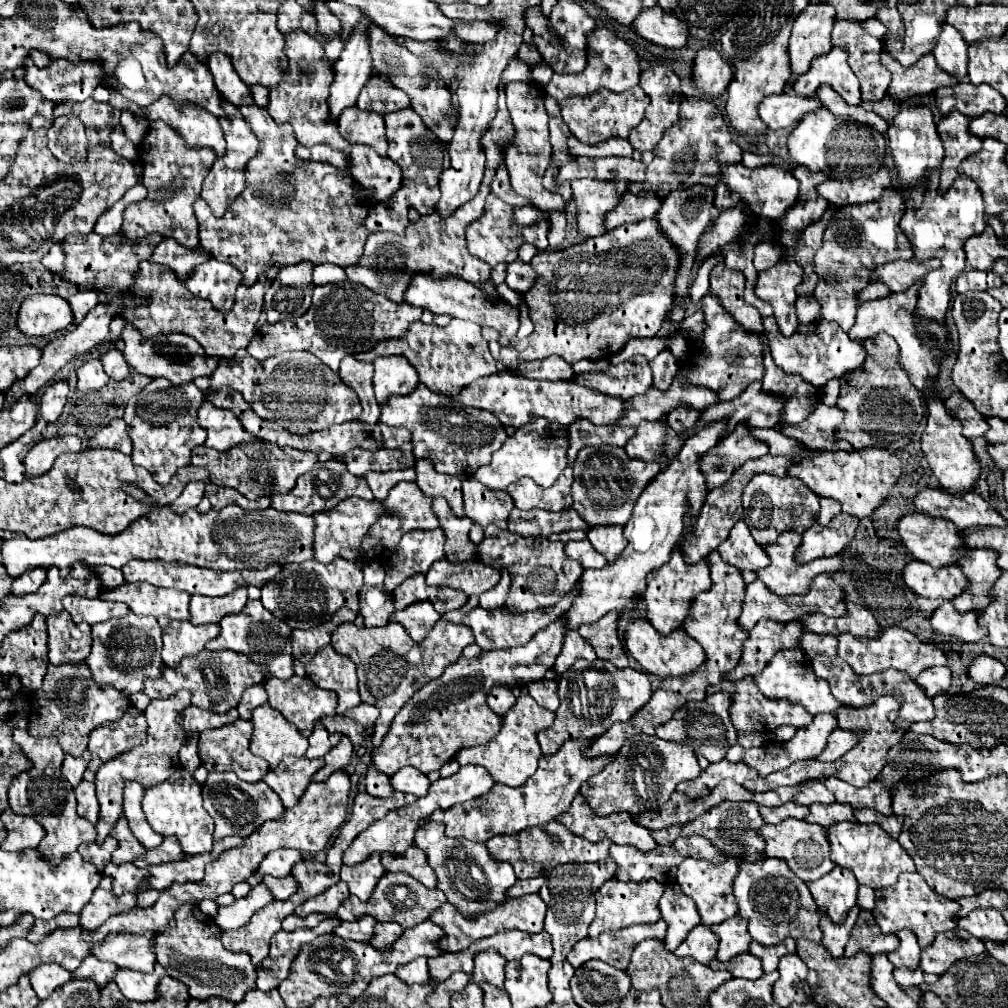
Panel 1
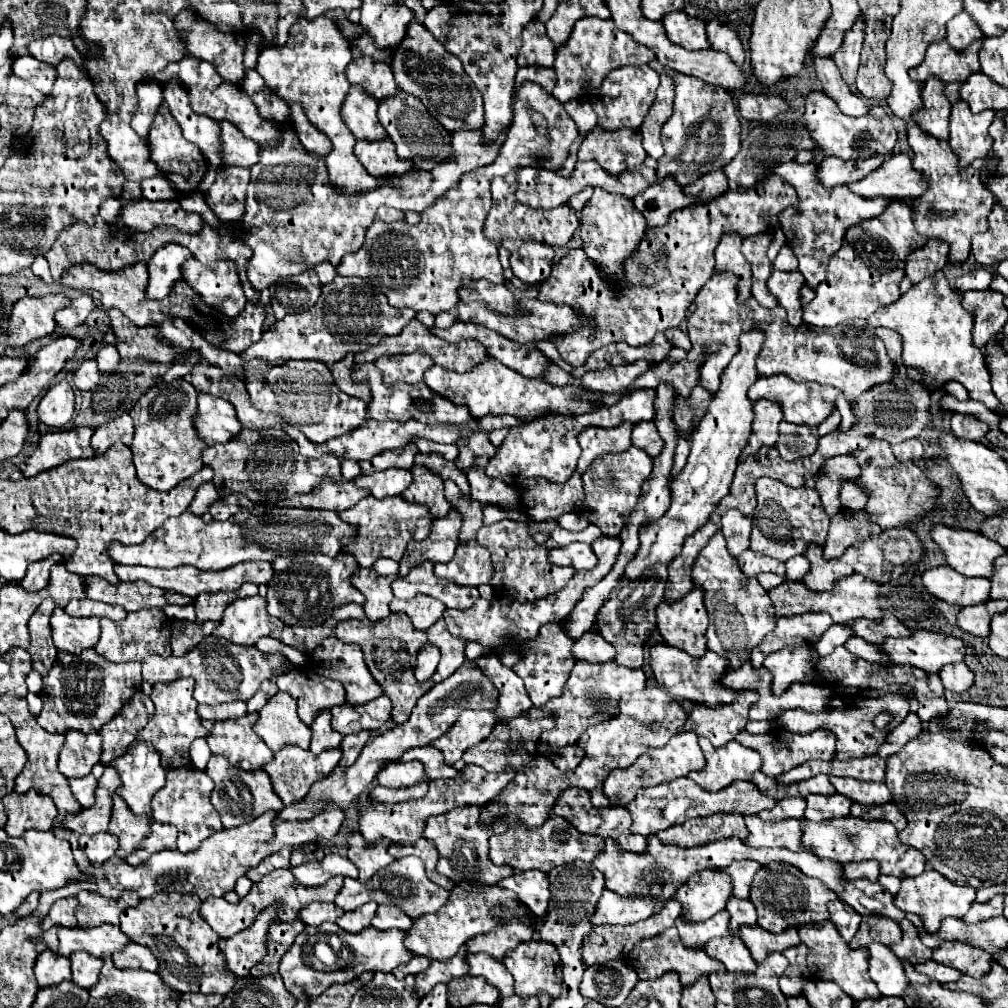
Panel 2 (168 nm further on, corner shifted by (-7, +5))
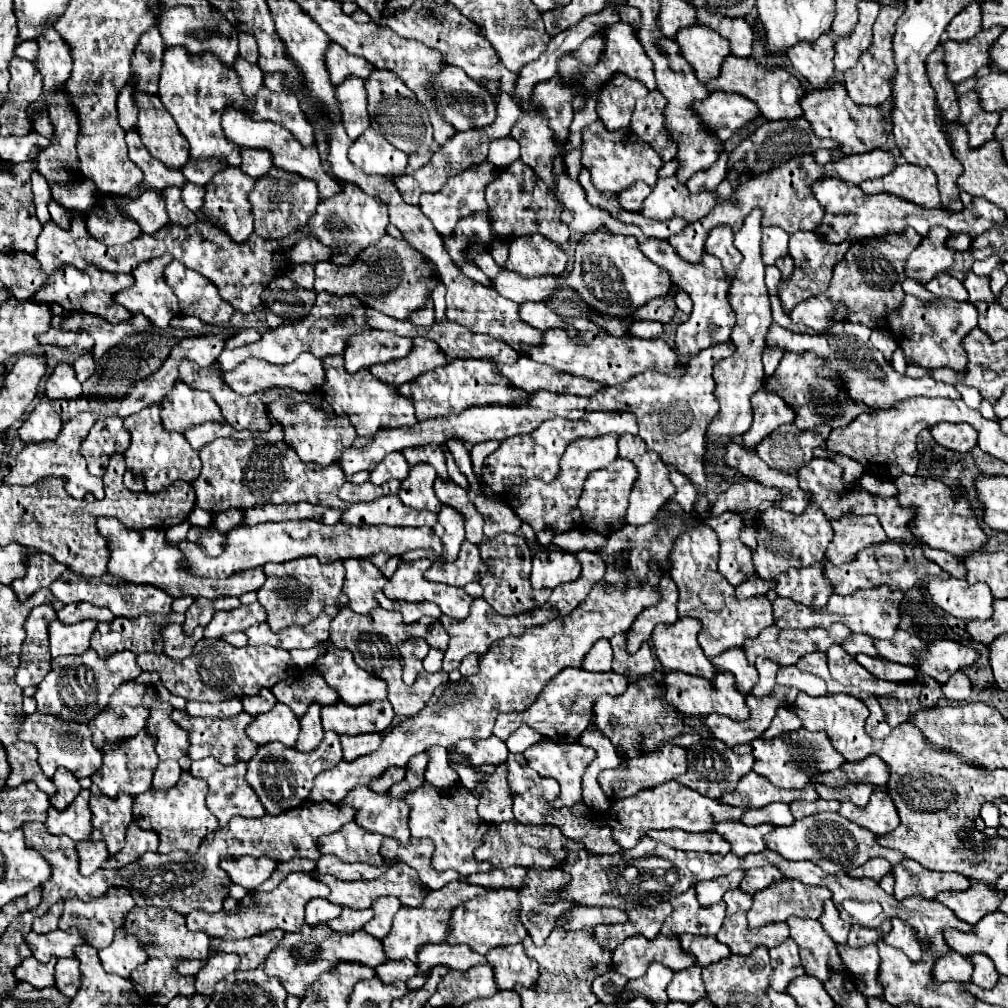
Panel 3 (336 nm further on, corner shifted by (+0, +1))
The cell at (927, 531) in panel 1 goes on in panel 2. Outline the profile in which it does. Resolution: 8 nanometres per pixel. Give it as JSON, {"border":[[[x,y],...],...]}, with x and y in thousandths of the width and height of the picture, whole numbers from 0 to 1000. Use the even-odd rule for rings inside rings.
{"border":[[[928,522],[924,532],[936,546],[939,560],[955,571],[983,573],[987,554],[999,548],[989,538],[983,538],[983,534],[977,530],[967,530],[961,526]]]}

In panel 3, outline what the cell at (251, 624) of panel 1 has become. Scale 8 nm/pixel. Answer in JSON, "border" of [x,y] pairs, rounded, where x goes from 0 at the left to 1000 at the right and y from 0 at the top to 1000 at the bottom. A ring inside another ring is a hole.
{"border":[[[252,597],[250,601],[214,607],[208,619],[202,623],[202,633],[220,633],[230,627],[242,627],[258,617],[264,617],[264,607],[256,597]]]}

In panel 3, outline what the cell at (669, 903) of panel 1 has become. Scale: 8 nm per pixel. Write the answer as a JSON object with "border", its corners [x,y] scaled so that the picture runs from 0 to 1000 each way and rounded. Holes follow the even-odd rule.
{"border":[[[728,863],[720,869],[714,869],[710,873],[698,873],[698,875],[690,875],[688,883],[690,883],[690,891],[696,899],[706,899],[710,895],[716,893],[716,887],[720,887],[726,881],[732,881],[734,873],[736,873],[738,865],[736,863]]]}

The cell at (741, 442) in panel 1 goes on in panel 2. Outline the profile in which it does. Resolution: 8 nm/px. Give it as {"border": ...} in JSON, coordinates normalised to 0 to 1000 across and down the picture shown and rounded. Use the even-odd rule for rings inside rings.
{"border":[[[751,397],[749,399],[749,419],[747,429],[741,438],[741,442],[735,448],[735,454],[741,454],[745,450],[751,450],[755,442],[767,442],[771,438],[771,423],[777,417],[777,409],[773,401],[767,401],[765,397]]]}

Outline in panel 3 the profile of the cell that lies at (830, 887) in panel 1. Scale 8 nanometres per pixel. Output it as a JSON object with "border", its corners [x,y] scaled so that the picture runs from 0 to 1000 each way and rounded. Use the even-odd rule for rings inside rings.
{"border":[[[865,851],[857,859],[853,859],[849,863],[843,863],[841,867],[845,871],[865,871],[865,873],[871,875],[881,865],[883,865],[883,859],[881,859],[881,855],[877,855],[877,851]]]}

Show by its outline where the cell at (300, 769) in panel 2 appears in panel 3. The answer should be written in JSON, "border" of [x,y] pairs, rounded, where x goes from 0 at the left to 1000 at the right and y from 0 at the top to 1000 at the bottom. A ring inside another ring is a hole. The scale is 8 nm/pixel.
{"border":[[[323,726],[319,738],[310,744],[310,746],[296,746],[292,742],[286,742],[278,736],[268,736],[256,742],[256,748],[246,756],[246,766],[244,766],[244,776],[252,782],[252,786],[256,788],[258,796],[262,798],[262,802],[266,804],[266,808],[280,808],[286,806],[294,800],[298,800],[300,794],[306,792],[312,772],[333,760],[339,754],[339,742],[337,742],[337,732],[335,728]]]}

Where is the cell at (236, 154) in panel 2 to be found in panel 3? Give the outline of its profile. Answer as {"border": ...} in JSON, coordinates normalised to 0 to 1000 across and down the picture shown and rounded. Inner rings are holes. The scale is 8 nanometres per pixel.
{"border":[[[238,147],[238,155],[240,155],[240,171],[244,171],[250,177],[256,177],[260,173],[264,173],[272,163],[270,163],[270,155],[266,149],[250,149],[250,147]]]}

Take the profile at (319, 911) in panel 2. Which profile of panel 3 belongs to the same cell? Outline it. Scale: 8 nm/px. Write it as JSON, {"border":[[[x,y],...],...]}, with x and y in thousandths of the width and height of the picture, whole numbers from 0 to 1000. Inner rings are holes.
{"border":[[[312,891],[303,900],[304,917],[315,917],[335,910],[339,900],[329,897],[323,891]]]}

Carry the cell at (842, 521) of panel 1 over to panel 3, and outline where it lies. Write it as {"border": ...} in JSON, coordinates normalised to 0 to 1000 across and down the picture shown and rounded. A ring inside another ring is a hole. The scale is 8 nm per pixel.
{"border":[[[835,512],[823,520],[827,524],[827,534],[821,542],[819,554],[829,562],[843,558],[863,540],[881,536],[869,512]]]}

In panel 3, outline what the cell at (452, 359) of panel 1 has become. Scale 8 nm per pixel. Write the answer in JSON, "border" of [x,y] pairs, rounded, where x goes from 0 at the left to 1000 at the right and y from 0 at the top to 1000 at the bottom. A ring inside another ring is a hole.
{"border":[[[381,327],[351,331],[349,335],[345,335],[345,343],[341,349],[343,367],[351,371],[357,365],[367,365],[369,361],[405,353],[409,343],[411,343],[409,335],[399,335]]]}

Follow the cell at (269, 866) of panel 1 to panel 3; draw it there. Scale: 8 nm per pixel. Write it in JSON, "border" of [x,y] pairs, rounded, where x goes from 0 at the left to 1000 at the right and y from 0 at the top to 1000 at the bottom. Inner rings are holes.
{"border":[[[222,851],[218,859],[226,865],[228,873],[232,877],[242,879],[244,883],[254,883],[262,873],[268,871],[268,867],[274,861],[274,855],[270,851]]]}

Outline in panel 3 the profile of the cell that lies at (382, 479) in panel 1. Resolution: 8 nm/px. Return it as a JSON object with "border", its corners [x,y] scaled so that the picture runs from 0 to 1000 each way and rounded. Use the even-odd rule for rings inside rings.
{"border":[[[343,478],[335,492],[345,498],[345,500],[351,500],[351,498],[369,498],[377,492],[385,490],[385,486],[381,486],[381,480],[379,482],[371,482],[367,478],[361,478],[361,480],[349,480],[349,478]]]}

